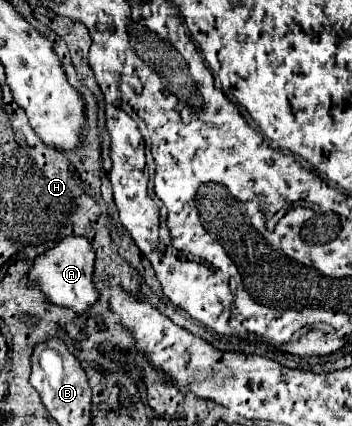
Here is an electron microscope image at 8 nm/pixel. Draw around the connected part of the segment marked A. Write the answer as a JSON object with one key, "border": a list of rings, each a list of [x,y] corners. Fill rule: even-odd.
{"border":[[[69,236],[69,238],[63,238],[55,248],[35,258],[29,278],[39,284],[47,300],[51,300],[53,304],[69,306],[77,312],[83,312],[91,308],[99,298],[99,292],[93,286],[93,264],[95,264],[95,254],[89,242],[79,236]]]}

